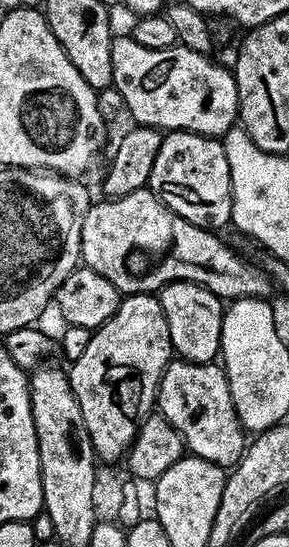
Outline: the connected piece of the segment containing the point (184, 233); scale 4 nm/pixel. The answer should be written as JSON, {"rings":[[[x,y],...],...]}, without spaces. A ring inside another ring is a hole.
{"rings":[[[150,187],[142,188],[141,190],[133,190],[133,194],[125,194],[124,196],[117,196],[114,198],[103,198],[100,199],[100,201],[100,204],[97,204],[97,202],[92,203],[84,216],[82,227],[89,230],[89,228],[96,224],[96,228],[95,233],[93,233],[91,236],[92,248],[87,246],[82,249],[82,263],[86,265],[86,267],[92,268],[93,271],[97,272],[97,274],[101,274],[107,278],[120,293],[155,294],[160,291],[158,288],[163,288],[166,286],[166,284],[175,284],[178,282],[178,280],[187,280],[183,282],[186,282],[191,286],[202,286],[204,288],[208,288],[209,291],[214,294],[214,296],[218,296],[219,299],[224,302],[240,300],[246,296],[249,298],[257,298],[258,300],[266,301],[270,301],[272,299],[271,288],[273,289],[273,281],[262,267],[257,268],[255,265],[250,264],[249,261],[242,260],[242,258],[239,257],[238,254],[235,253],[234,250],[231,249],[230,246],[227,245],[221,237],[215,236],[219,234],[216,234],[214,231],[202,228],[201,226],[197,226],[193,222],[189,222],[185,218],[181,218],[173,210],[166,208],[164,204],[161,203],[153,193],[151,193]]]}

